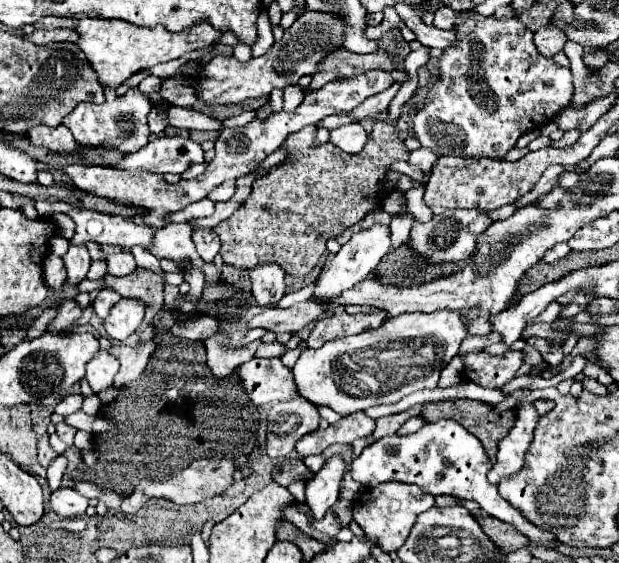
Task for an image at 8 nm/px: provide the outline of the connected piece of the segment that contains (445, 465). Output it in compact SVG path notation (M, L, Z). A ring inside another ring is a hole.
M438 420L432 424L424 424L418 432L410 436L396 436L396 434L384 436L382 440L364 448L364 452L352 462L352 476L356 482L360 482L366 488L396 480L396 482L416 484L432 496L450 494L456 498L474 500L482 506L486 514L512 524L530 542L538 542L542 546L550 546L552 542L558 542L556 534L534 526L528 518L524 518L514 506L510 506L510 502L506 502L498 494L496 486L490 486L490 482L486 480L486 474L490 468L492 464L488 462L486 452L482 450L482 444L478 442L478 438L474 438L458 422Z

